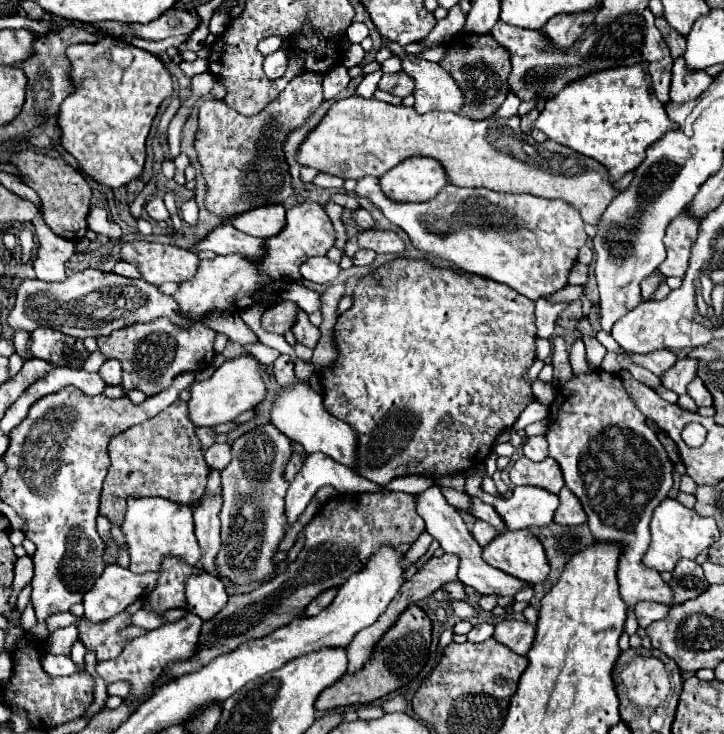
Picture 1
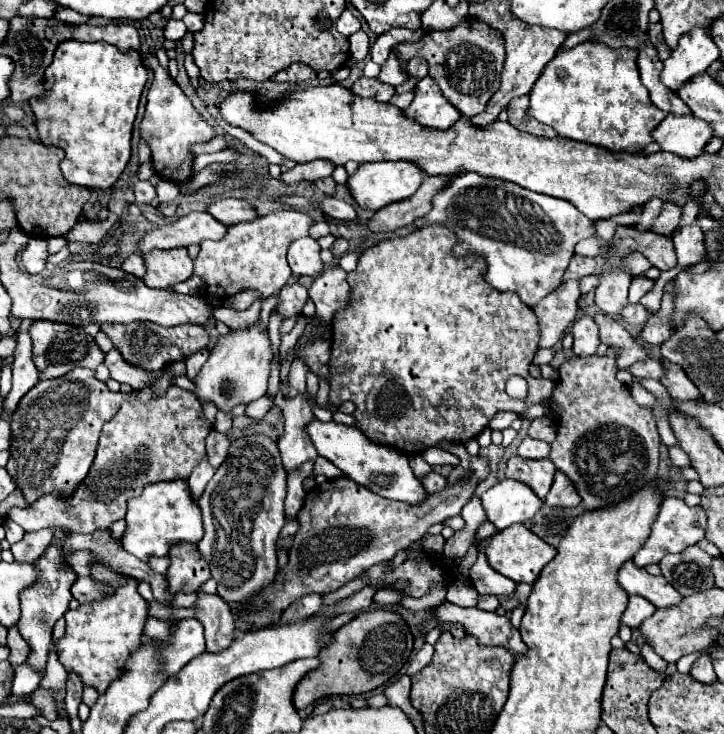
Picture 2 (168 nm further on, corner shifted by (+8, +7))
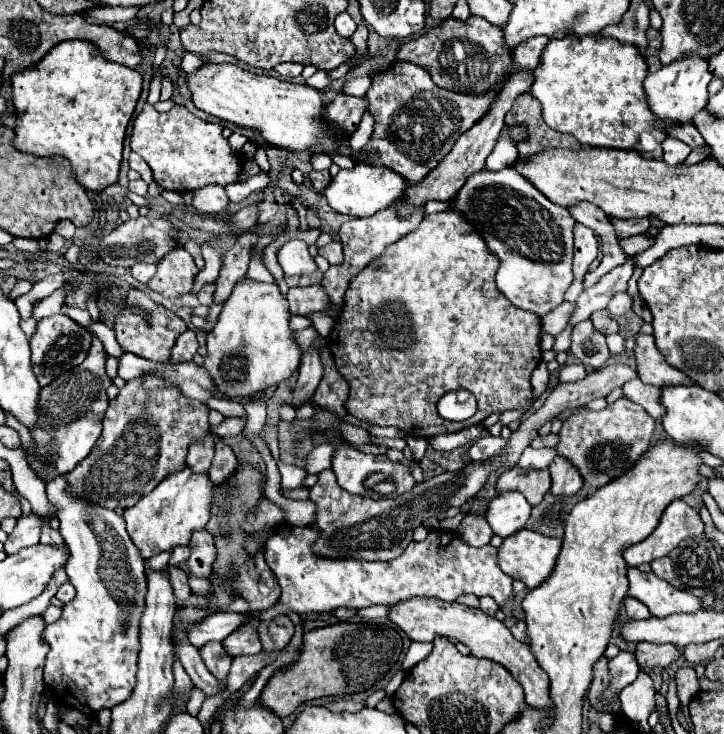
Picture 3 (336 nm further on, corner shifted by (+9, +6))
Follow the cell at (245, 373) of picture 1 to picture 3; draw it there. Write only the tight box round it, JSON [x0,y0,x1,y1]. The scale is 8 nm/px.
[203,278,301,400]

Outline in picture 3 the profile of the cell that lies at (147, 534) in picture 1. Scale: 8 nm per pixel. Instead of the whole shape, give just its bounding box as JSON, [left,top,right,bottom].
[123,468,213,560]

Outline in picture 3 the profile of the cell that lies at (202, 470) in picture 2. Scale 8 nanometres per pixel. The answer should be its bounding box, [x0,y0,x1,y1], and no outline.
[187,434,213,474]

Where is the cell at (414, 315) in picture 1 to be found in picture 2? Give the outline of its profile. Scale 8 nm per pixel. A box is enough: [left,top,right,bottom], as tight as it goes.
[330,223,554,457]

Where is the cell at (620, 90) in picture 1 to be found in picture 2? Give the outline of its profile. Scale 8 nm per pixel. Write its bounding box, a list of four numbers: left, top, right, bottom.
[528,41,666,153]

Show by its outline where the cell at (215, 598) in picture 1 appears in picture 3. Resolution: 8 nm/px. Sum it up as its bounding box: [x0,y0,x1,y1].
[199,642,233,684]

